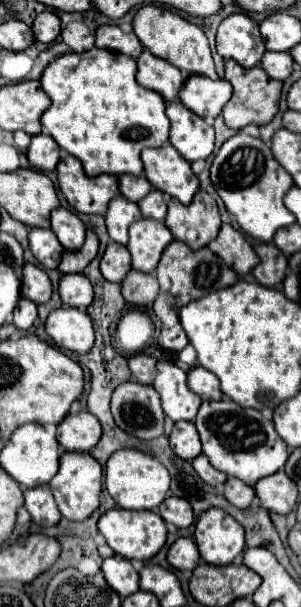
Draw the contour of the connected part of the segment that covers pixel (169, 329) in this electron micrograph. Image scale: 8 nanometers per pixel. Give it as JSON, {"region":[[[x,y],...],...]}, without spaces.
{"region":[[[176,240],[164,250],[164,254],[156,266],[156,278],[160,282],[160,294],[156,296],[152,310],[162,322],[158,344],[170,352],[180,352],[188,344],[188,338],[186,338],[184,330],[180,328],[180,318],[178,318],[180,306],[238,282],[236,272],[230,266],[226,266],[214,252],[210,252],[208,246],[192,252],[190,248],[186,248],[186,244],[176,242]]]}

